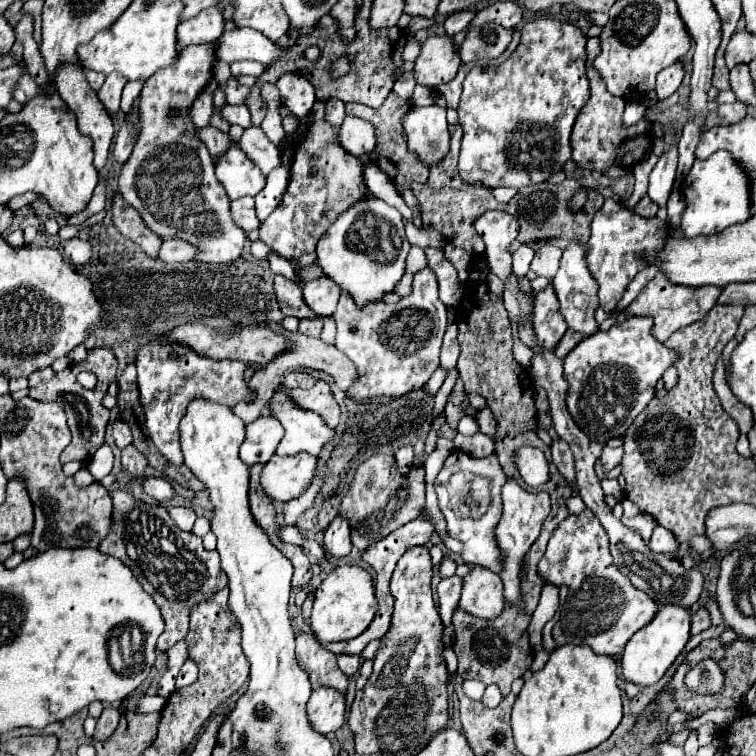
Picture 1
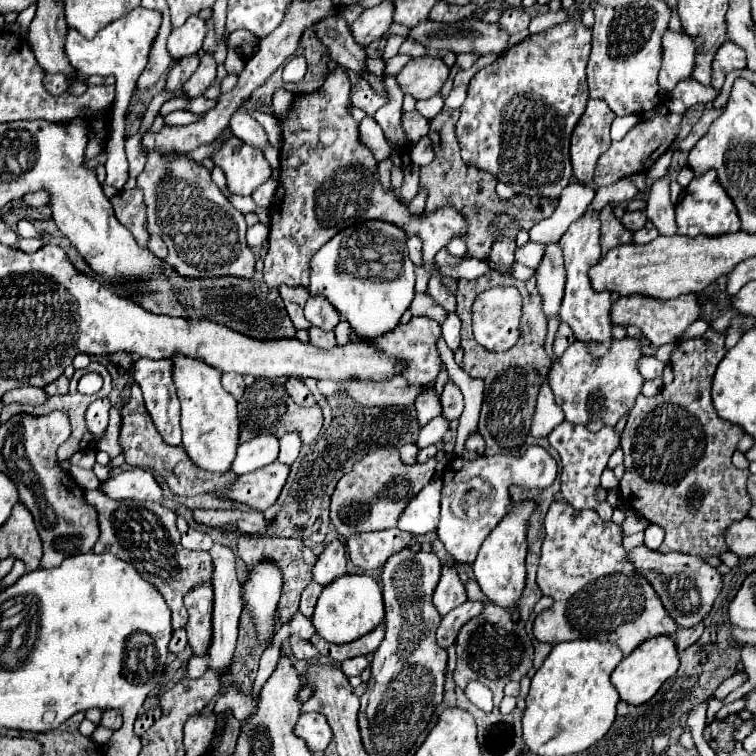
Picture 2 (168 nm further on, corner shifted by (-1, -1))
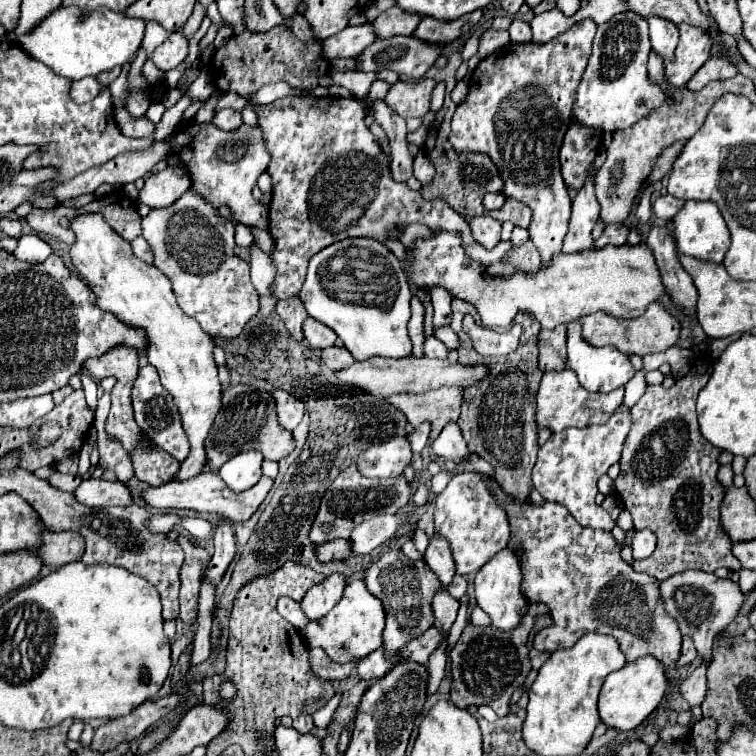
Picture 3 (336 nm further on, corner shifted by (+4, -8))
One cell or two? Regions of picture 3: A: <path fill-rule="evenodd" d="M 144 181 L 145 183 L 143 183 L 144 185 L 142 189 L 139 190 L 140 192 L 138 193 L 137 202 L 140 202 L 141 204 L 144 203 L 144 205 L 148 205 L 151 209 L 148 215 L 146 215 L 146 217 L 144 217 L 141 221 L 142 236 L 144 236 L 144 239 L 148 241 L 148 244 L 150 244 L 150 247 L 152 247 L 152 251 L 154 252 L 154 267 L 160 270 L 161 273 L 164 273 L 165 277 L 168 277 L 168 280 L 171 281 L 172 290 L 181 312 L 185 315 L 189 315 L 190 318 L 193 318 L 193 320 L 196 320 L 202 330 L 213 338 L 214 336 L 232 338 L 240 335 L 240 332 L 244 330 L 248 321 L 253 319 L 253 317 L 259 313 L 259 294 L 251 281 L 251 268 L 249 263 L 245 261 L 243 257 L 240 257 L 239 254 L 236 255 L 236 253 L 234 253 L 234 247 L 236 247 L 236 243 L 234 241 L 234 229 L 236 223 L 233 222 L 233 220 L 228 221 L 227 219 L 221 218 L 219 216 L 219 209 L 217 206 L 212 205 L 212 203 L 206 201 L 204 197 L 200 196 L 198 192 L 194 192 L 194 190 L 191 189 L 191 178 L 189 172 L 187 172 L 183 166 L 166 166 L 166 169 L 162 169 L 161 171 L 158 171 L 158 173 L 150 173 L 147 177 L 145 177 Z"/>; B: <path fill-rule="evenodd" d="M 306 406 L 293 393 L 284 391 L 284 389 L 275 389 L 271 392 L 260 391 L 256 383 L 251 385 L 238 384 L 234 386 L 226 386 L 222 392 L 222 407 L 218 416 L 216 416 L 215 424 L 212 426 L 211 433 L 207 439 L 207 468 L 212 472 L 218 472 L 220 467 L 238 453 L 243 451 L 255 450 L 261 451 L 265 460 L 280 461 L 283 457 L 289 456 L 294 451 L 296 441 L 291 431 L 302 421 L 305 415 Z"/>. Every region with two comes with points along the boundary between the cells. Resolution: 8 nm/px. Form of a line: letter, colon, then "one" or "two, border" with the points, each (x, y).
A: two, border (190, 188), (170, 204), (151, 208)
B: two, border (271, 392), (270, 394), (275, 401), (277, 420), (290, 432)

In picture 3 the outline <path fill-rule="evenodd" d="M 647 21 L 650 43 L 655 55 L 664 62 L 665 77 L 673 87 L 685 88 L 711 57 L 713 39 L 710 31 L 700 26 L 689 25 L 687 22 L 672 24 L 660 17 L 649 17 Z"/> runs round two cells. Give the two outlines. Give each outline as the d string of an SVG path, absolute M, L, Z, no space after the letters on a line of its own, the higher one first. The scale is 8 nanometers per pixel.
M649 17L649 39L657 57L664 63L675 60L675 52L679 43L679 31L677 24L661 19L660 17Z
M687 22L677 23L679 43L675 60L664 63L665 77L673 87L685 88L686 84L699 72L711 57L713 39L709 30Z

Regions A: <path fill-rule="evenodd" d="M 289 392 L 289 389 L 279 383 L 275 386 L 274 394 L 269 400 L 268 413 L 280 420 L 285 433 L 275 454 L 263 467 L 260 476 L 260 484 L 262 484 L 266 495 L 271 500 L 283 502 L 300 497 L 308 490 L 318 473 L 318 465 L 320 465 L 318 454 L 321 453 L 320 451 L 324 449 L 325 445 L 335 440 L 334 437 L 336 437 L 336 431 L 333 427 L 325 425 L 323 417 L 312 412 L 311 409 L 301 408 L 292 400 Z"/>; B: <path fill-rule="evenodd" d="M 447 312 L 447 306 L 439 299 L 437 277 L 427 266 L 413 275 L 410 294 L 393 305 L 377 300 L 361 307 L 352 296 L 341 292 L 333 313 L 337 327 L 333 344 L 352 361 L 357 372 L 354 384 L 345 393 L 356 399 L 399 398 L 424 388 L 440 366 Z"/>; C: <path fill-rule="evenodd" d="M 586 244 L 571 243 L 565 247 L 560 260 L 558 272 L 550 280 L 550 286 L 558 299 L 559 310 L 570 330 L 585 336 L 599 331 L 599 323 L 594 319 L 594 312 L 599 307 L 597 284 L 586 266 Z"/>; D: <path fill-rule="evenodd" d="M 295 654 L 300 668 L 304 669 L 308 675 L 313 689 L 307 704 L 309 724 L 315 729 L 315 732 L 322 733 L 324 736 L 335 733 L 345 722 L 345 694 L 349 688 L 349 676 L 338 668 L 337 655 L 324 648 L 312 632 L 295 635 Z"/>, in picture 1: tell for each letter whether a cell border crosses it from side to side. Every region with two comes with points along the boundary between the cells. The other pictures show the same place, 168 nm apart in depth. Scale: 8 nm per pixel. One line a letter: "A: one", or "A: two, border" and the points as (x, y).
A: two, border (275, 454), (287, 455), (304, 451), (316, 456)
B: one
C: one
D: two, border (313, 690), (320, 685), (331, 686), (344, 694)

